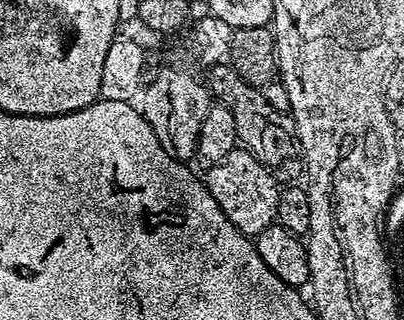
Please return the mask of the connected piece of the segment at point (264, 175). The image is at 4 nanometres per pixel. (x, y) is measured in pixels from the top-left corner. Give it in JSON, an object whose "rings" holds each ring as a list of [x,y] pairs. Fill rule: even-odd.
{"rings":[[[236,148],[225,156],[225,160],[214,163],[208,170],[211,171],[205,174],[205,181],[211,195],[238,230],[254,236],[276,225],[281,182],[264,162],[257,160],[246,148]]]}

